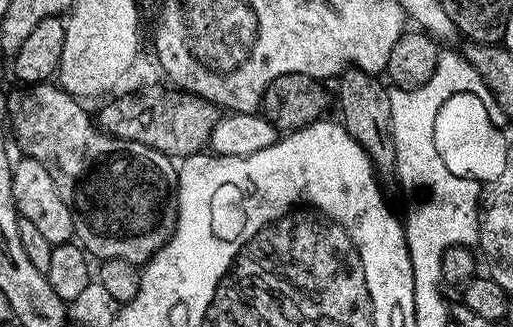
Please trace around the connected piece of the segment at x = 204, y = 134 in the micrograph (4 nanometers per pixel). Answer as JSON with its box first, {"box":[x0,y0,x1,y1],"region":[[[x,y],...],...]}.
{"box":[95,86,223,160],"region":[[[145,86],[142,90],[133,90],[130,94],[125,94],[122,98],[117,98],[114,102],[109,102],[105,107],[102,108],[98,114],[95,114],[95,121],[100,127],[104,130],[105,133],[110,134],[112,138],[120,138],[122,142],[138,142],[139,144],[147,144],[147,148],[155,148],[159,152],[166,154],[168,158],[174,160],[184,160],[191,157],[192,154],[200,154],[210,145],[209,138],[212,135],[212,132],[215,131],[215,126],[218,121],[223,117],[222,111],[219,109],[214,102],[208,102],[203,100],[197,94],[188,93],[180,88],[168,88],[169,90],[164,90],[161,86]]]}

